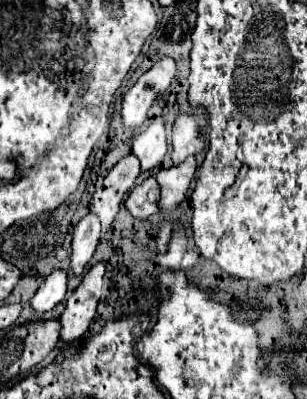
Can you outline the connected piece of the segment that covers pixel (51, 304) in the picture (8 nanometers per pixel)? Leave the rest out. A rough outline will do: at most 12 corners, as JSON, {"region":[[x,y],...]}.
{"region":[[52,272],[30,300],[34,314],[54,310],[68,286],[66,272]]}

